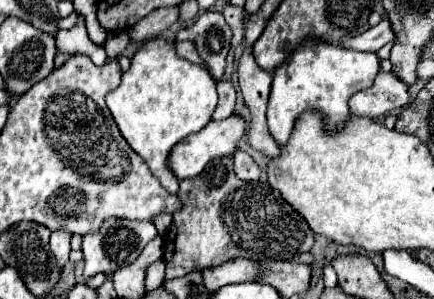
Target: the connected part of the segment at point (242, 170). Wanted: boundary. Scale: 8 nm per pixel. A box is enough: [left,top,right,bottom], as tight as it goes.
[233,150,261,180]

